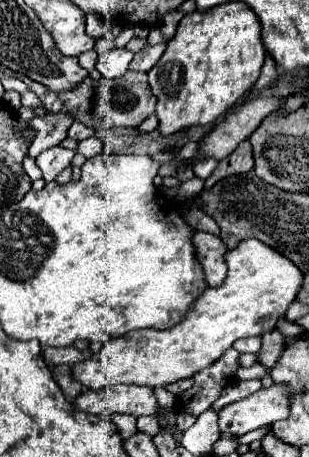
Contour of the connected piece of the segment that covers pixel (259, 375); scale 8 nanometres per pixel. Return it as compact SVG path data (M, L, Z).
M255 363L251 367L237 367L237 379L263 379L265 375L269 375L269 367L261 367L261 363Z

